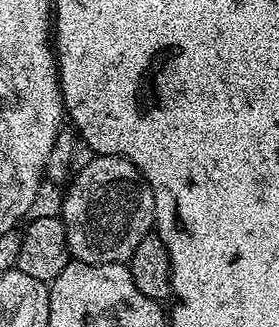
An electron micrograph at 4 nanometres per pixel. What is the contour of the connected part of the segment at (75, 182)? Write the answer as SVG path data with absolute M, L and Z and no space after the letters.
M96 156L70 177L71 185L63 192L61 219L72 257L86 264L121 264L130 261L141 238L152 235L155 226L155 203L149 182L124 156Z

